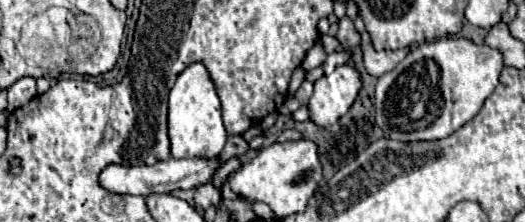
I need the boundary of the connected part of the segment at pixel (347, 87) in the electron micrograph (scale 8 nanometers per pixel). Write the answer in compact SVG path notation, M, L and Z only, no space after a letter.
M347 64L321 76L315 82L315 92L309 100L311 120L319 126L335 124L355 102L361 84L361 74Z

